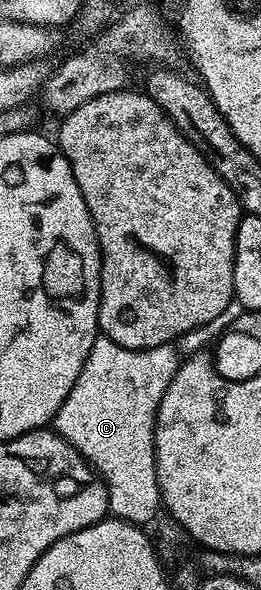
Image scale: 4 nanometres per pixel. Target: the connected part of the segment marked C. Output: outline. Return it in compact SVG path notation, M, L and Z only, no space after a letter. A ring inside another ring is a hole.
M100 334L92 350L88 350L88 358L84 358L80 378L76 378L72 390L68 390L64 406L60 406L52 421L53 431L69 442L106 481L106 489L110 494L109 515L126 520L129 524L146 526L162 508L154 457L154 420L158 417L158 407L164 398L164 390L168 390L179 363L180 357L170 344L136 350L120 346Z

